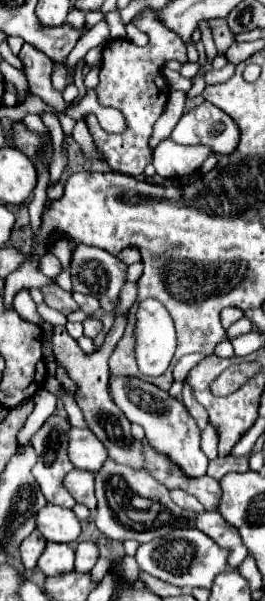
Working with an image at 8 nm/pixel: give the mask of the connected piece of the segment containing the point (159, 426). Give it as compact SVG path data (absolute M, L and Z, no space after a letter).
M110 375L108 389L112 395L112 401L122 409L122 413L128 417L128 421L138 423L146 431L146 441L158 449L160 453L168 455L174 463L182 467L182 471L188 477L200 477L206 475L208 457L200 449L200 429L196 421L190 417L188 409L182 405L182 401L170 397L160 387L146 383L138 377L116 377Z

